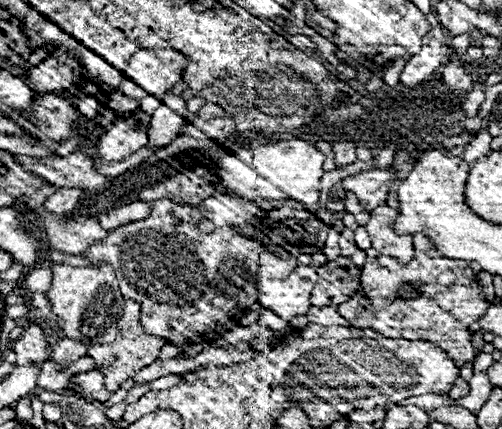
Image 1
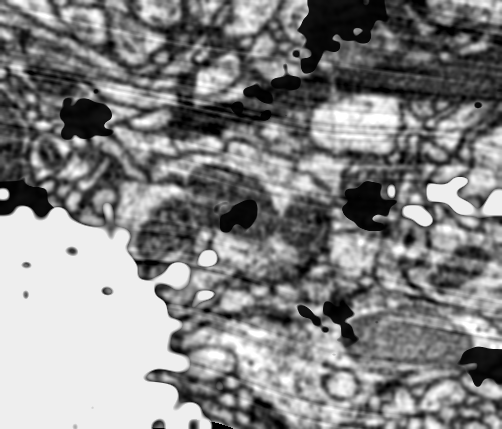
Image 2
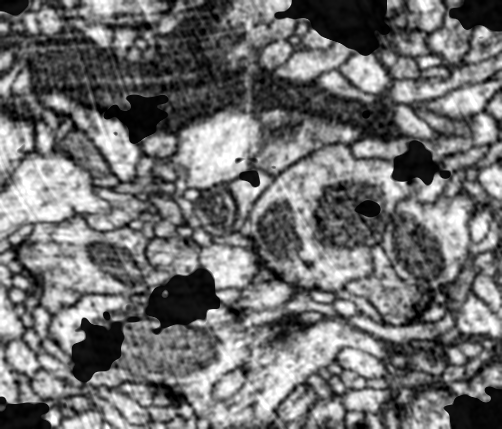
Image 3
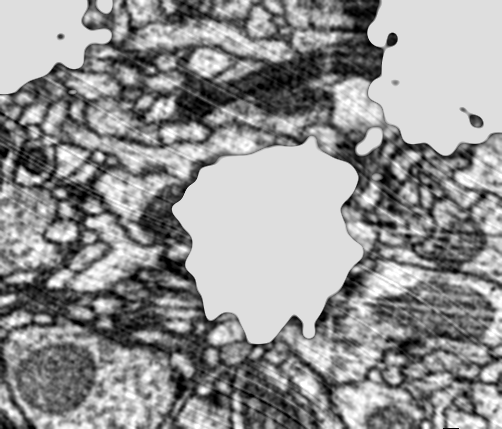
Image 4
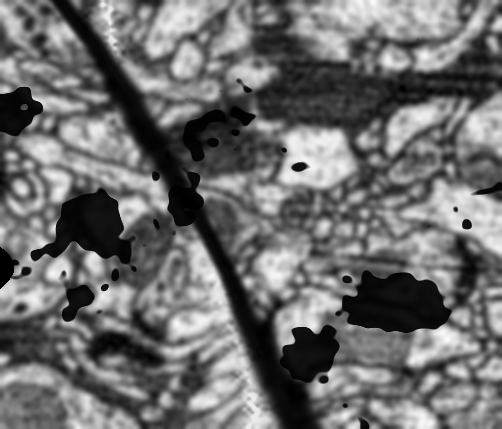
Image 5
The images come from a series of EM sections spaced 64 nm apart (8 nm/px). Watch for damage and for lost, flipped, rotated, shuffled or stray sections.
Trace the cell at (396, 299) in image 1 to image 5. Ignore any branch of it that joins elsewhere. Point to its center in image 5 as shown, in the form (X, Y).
(430, 272)

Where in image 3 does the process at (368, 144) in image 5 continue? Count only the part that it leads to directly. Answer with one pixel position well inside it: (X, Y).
(161, 146)

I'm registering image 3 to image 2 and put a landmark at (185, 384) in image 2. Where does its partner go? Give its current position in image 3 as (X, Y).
(380, 390)

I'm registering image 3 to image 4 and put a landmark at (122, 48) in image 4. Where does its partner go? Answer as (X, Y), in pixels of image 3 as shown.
(445, 55)

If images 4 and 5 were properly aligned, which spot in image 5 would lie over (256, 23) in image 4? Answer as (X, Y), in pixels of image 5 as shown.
(181, 63)

